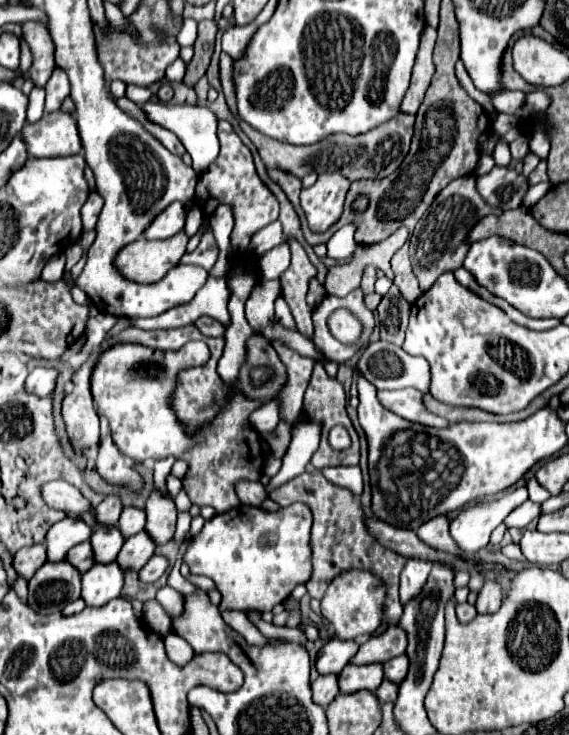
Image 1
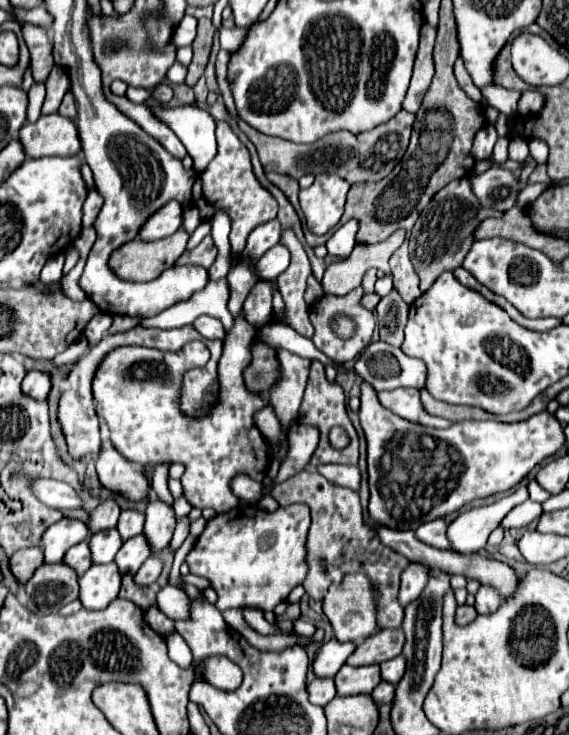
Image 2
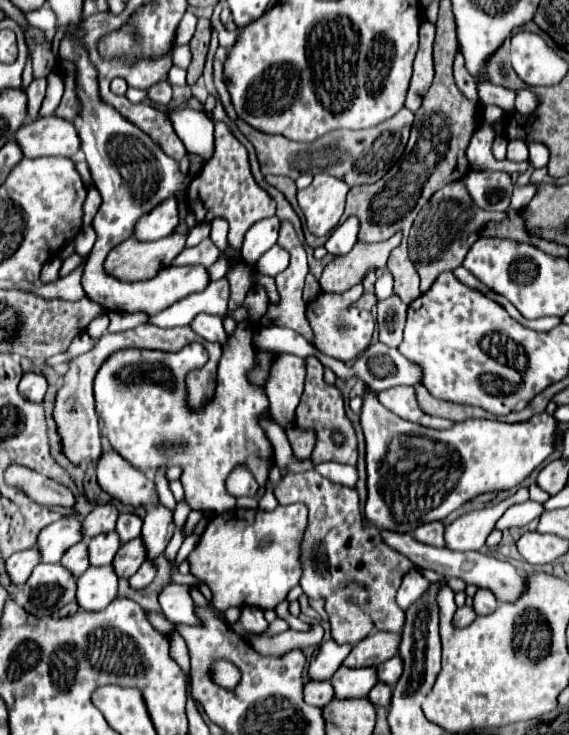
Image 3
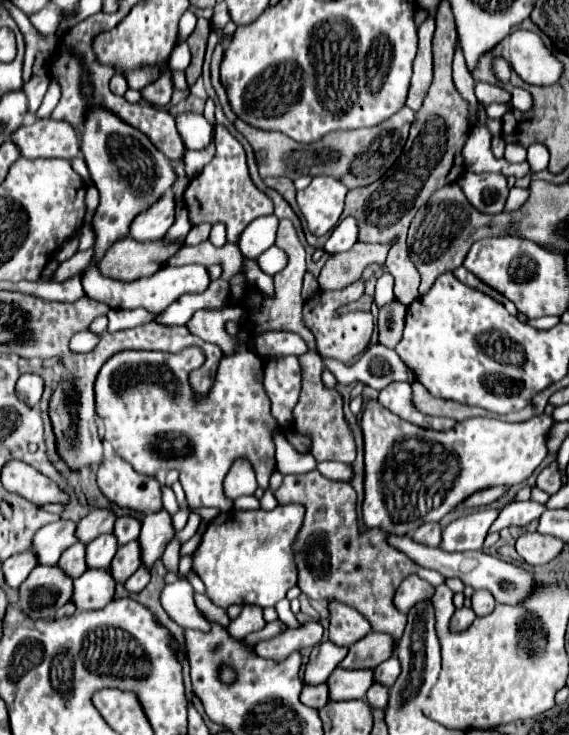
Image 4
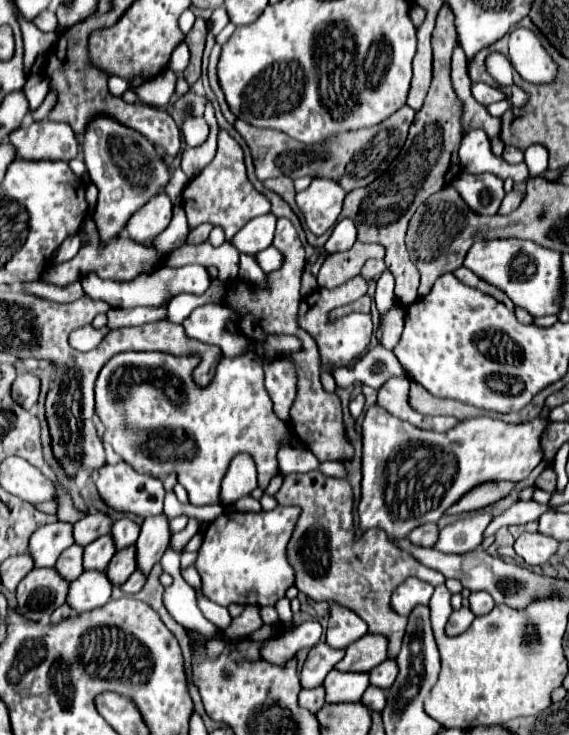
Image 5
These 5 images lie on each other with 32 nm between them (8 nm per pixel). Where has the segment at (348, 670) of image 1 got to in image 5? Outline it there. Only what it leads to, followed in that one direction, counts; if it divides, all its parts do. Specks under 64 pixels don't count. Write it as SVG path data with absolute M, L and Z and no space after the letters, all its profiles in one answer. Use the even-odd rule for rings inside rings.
M332 670L324 678L324 690L326 690L326 702L328 704L340 704L340 702L358 702L364 690L370 686L368 674L356 674L356 672L338 672Z

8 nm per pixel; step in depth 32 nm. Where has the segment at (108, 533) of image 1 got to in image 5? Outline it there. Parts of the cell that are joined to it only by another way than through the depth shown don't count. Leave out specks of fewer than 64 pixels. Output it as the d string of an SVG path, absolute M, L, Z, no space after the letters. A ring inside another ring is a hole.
M106 534L106 536L100 536L98 540L94 540L92 544L88 544L84 548L84 570L98 570L98 572L104 572L110 558L114 556L114 548L112 548L112 538Z

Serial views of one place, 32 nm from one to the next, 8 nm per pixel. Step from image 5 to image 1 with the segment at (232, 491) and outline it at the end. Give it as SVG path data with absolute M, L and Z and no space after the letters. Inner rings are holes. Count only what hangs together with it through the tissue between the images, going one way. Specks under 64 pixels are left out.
M238 480L236 494L242 504L250 504L250 506L260 506L262 500L266 498L264 486L260 482L250 482L250 480Z

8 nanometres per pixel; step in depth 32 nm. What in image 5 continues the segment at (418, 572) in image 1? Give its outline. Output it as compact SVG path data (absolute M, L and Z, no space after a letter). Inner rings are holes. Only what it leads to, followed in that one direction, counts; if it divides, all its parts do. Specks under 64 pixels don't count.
M408 578L404 580L394 592L392 592L392 600L390 600L390 608L400 614L400 616L406 616L418 606L418 604L424 604L428 606L430 598L432 598L432 592L434 588L428 584L428 582L422 582L418 578Z

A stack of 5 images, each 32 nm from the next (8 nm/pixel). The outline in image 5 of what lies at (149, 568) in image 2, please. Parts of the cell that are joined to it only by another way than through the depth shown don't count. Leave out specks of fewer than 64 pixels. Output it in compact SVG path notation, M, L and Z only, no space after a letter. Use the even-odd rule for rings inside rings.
M134 572L134 574L120 586L120 590L126 592L126 594L136 594L136 592L144 586L144 582L146 582L146 576L142 576L140 572Z

